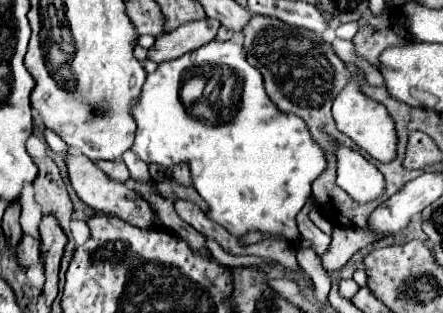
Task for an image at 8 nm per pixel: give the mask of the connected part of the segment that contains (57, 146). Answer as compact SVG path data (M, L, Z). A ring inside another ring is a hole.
M46 128L44 130L44 138L46 138L46 142L48 142L48 146L52 148L52 152L56 152L56 154L66 154L66 150L68 150L68 146L54 134L54 130L50 130L50 128Z

